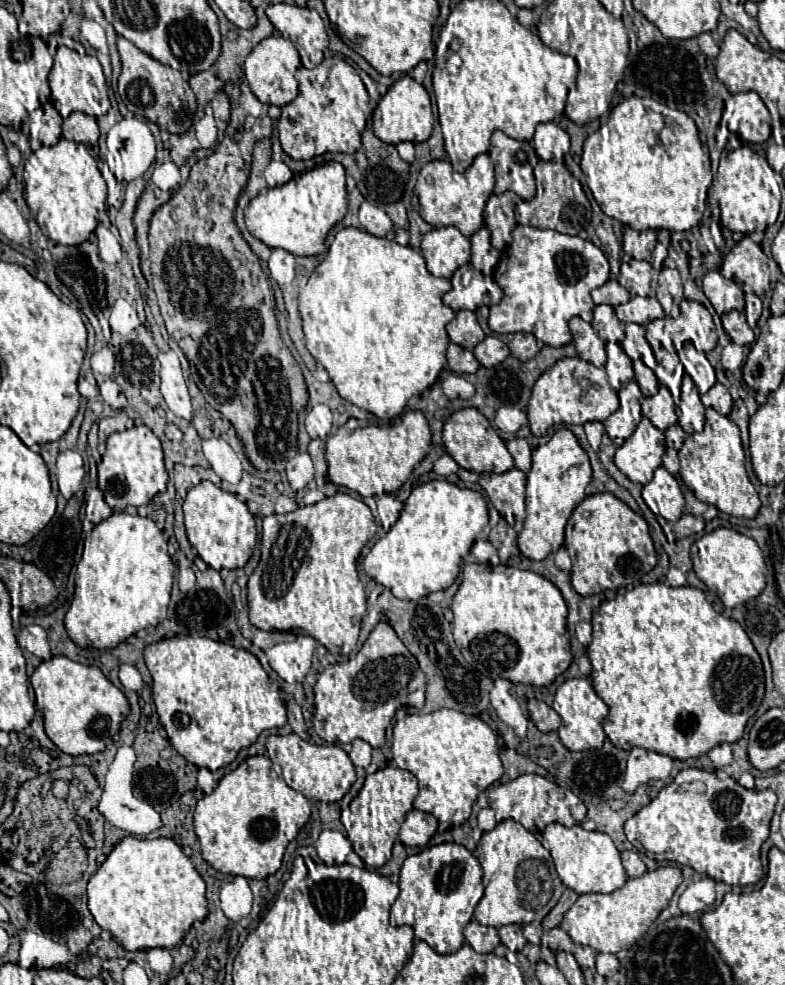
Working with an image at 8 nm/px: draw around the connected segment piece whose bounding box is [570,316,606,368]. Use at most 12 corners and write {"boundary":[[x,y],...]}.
{"boundary":[[582,318],[570,320],[578,356],[596,368],[606,364],[604,342]]}

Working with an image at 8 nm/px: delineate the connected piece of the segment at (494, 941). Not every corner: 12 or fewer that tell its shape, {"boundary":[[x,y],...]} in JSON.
{"boundary":[[476,920],[464,938],[476,952],[492,952],[500,944],[498,930]]}

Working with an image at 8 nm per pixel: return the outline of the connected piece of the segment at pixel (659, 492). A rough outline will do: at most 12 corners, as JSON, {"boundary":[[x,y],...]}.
{"boundary":[[664,468],[644,486],[642,498],[654,514],[678,520],[684,496]]}

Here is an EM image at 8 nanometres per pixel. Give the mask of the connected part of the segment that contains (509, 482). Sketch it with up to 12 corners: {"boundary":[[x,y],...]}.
{"boundary":[[484,472],[478,484],[500,516],[524,520],[526,474]]}

